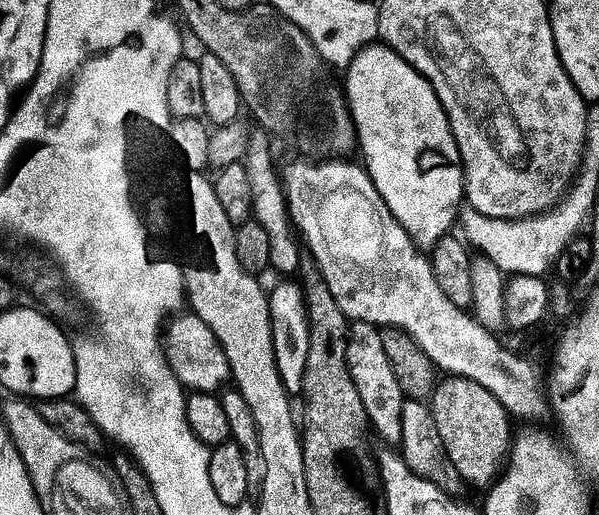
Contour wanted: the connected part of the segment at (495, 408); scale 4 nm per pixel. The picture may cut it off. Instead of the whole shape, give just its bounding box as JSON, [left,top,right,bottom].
[430,377,513,490]

